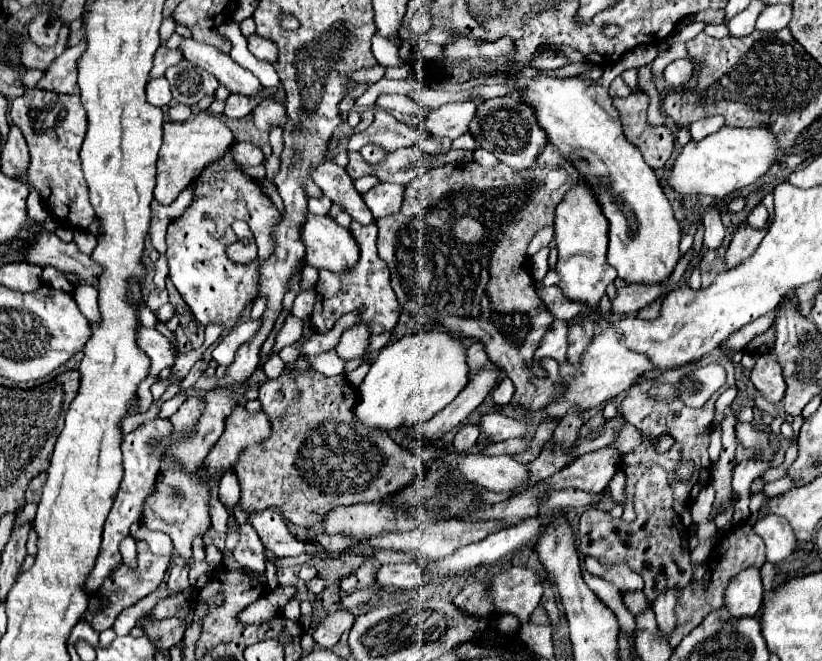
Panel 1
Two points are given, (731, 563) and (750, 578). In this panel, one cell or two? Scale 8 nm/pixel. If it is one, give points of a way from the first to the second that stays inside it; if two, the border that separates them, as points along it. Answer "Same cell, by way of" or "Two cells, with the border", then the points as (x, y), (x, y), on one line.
Two cells, with the border (724, 605), (726, 588), (728, 588), (730, 580), (734, 576), (736, 576), (736, 574), (739, 574), (743, 569), (749, 567), (758, 567), (760, 569)

